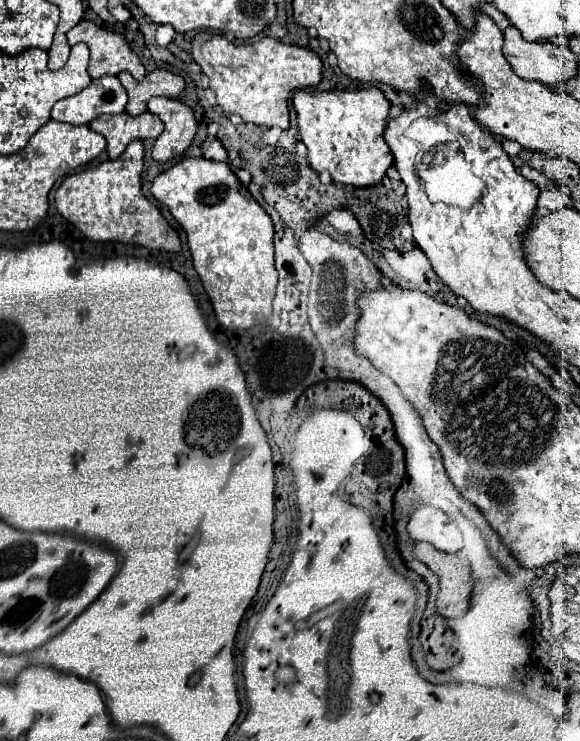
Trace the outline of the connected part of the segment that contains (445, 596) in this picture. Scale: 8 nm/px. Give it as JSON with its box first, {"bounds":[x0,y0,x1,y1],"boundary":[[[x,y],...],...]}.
{"bounds":[415,543,475,617],"boundary":[[[417,543],[415,555],[439,577],[437,609],[443,617],[461,617],[469,609],[469,597],[475,585],[469,559],[463,553],[443,553],[431,543]]]}

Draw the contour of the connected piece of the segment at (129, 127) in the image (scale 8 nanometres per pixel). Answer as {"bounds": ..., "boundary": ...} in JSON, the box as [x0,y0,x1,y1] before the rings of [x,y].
{"bounds":[89,113,165,159],"boundary":[[[129,113],[101,115],[89,123],[89,127],[107,139],[107,153],[117,159],[133,139],[157,139],[165,125],[155,113],[141,113],[137,117]]]}

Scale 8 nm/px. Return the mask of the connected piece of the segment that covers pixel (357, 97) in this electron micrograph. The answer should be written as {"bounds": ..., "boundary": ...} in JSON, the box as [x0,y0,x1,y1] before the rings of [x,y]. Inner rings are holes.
{"bounds":[293,87,393,187],"boundary":[[[377,87],[367,89],[353,89],[353,91],[297,91],[293,95],[293,107],[297,111],[297,125],[301,141],[305,143],[309,151],[309,163],[311,167],[321,173],[329,171],[333,181],[355,185],[355,187],[367,187],[375,185],[385,177],[385,171],[393,165],[393,155],[389,151],[389,145],[383,139],[383,129],[389,119],[389,101],[385,99],[383,91]]]}

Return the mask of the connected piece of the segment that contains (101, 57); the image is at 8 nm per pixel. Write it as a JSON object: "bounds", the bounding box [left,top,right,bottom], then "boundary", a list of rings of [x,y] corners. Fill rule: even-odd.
{"bounds":[67,21,145,79],"boundary":[[[81,21],[69,31],[67,39],[69,45],[75,45],[79,41],[89,45],[91,79],[99,79],[105,75],[119,75],[121,71],[129,71],[135,79],[145,77],[145,67],[141,59],[131,51],[127,39],[121,33],[107,31],[95,25],[93,21]]]}

